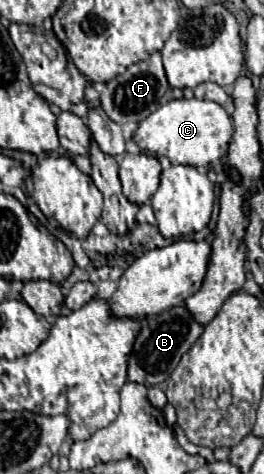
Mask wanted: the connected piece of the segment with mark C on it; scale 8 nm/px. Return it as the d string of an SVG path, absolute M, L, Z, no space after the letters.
M171 100L151 112L143 122L137 124L131 140L141 152L165 156L171 164L187 164L195 168L205 168L227 156L229 140L233 136L233 124L229 114L215 102L209 100Z

